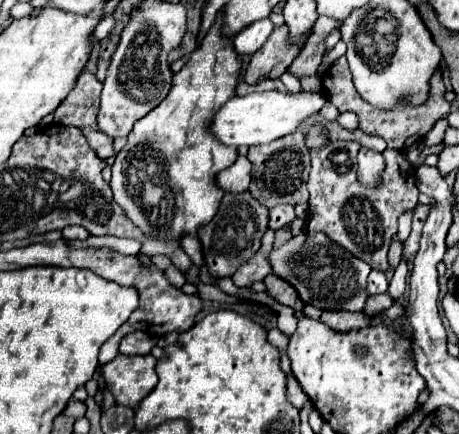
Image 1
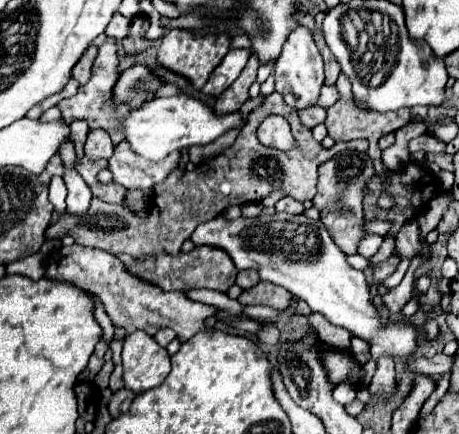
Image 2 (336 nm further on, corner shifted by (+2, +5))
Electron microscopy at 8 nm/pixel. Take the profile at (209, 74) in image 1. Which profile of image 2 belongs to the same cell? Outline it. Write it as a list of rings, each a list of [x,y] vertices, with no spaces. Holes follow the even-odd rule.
[[[122,140],[114,148],[114,156],[110,158],[110,172],[114,174],[114,182],[122,184],[128,190],[150,190],[154,184],[164,182],[170,176],[170,172],[180,166],[180,160],[182,154],[172,152],[164,160],[150,162],[140,154],[134,154],[134,150],[130,150],[130,144]]]

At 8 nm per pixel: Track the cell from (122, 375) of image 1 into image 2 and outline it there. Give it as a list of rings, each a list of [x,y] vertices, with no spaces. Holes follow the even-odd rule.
[[[146,332],[126,336],[122,350],[124,386],[128,390],[146,392],[164,382],[170,372],[170,358],[166,348],[158,346]]]

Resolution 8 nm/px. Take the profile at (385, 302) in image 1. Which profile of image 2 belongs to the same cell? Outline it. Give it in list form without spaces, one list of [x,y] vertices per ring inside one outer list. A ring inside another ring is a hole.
[[[419,255],[415,256],[411,260],[406,276],[404,276],[404,280],[402,280],[396,288],[392,288],[388,294],[382,296],[384,304],[390,308],[392,314],[400,314],[402,308],[406,306],[406,302],[410,300],[410,296],[412,296],[412,288],[414,288],[414,273],[421,263],[422,257]]]

